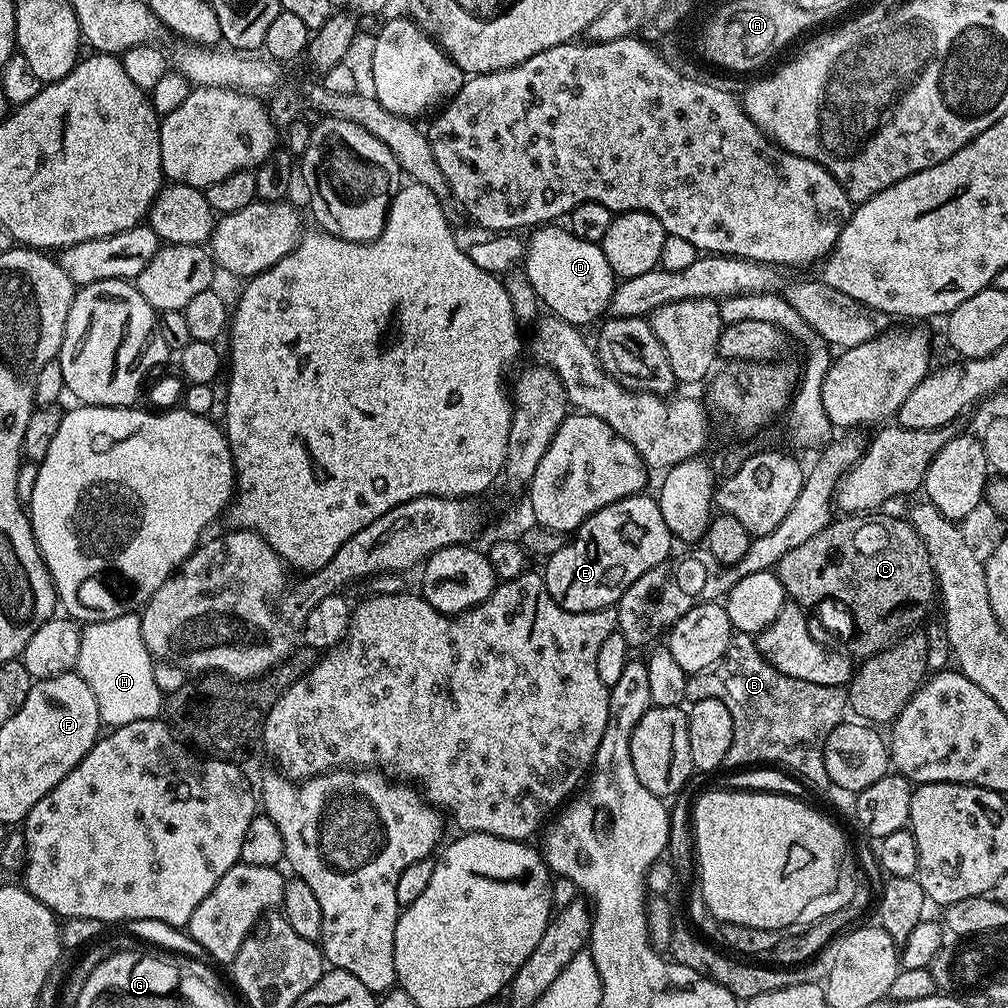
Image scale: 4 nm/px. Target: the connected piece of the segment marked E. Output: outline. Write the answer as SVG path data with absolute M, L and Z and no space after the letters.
M648 494L638 496L627 496L602 510L598 510L586 522L577 528L569 544L564 544L548 560L548 565L542 568L544 585L562 606L571 612L593 612L603 608L611 608L619 604L624 591L630 587L635 580L642 578L646 570L664 563L673 555L672 544L674 537L666 526L666 518L662 518L659 499L648 497Z

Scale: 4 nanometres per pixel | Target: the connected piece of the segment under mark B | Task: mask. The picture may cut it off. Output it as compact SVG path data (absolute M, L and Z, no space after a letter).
M748 634L733 635L724 657L706 672L693 672L686 682L686 697L695 702L715 698L730 710L734 738L726 750L723 767L744 768L747 764L781 764L809 780L816 788L829 787L824 765L824 743L830 732L820 728L820 704L808 708L808 688L814 682L802 682L782 674L758 650Z

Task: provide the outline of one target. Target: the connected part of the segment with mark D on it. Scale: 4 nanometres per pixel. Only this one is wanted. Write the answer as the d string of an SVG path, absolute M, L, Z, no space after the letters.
M552 222L537 227L527 237L522 275L534 286L534 294L551 315L577 326L595 325L608 312L608 303L618 283L599 244L586 242L567 227Z

